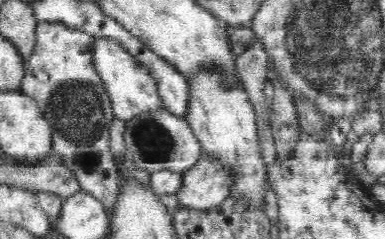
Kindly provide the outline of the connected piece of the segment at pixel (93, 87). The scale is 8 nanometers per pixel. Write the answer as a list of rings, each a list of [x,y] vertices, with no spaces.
[[[39,21],[36,26],[36,39],[31,54],[24,62],[24,73],[19,90],[35,99],[43,116],[50,123],[54,140],[53,152],[64,160],[78,175],[83,192],[91,192],[105,206],[109,221],[116,218],[119,198],[123,196],[124,182],[119,166],[113,163],[108,153],[110,128],[116,116],[105,83],[94,63],[95,42],[98,39],[87,31],[65,26],[60,22]]]

